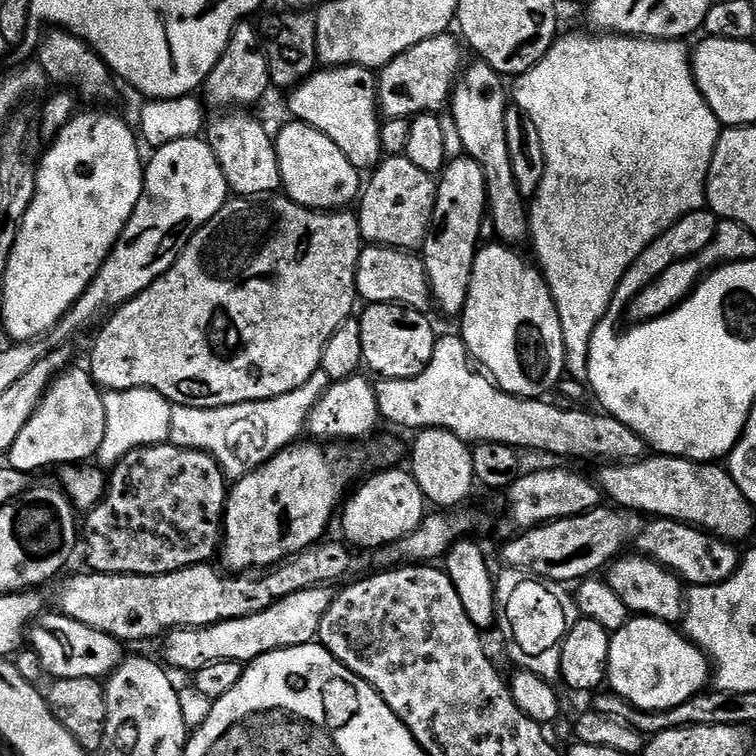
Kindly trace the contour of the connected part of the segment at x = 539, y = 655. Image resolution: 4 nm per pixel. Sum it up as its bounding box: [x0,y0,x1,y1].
[496,570,575,682]

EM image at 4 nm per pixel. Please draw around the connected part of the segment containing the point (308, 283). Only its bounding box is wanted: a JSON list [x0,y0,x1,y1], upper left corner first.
[92,194,362,408]

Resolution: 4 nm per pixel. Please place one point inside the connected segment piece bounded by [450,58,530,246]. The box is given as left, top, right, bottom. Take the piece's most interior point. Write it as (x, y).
(478, 105)

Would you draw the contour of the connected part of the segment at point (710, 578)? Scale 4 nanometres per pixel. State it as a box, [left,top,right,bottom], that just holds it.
[635,518,742,585]

